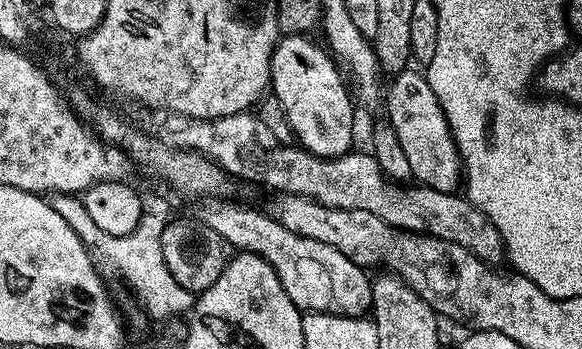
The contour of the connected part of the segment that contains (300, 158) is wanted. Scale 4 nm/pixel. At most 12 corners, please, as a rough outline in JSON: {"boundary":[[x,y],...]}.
{"boundary":[[253,111],[168,140],[235,181],[368,210],[485,264],[501,234],[465,195],[387,180],[369,151],[278,144]]}

